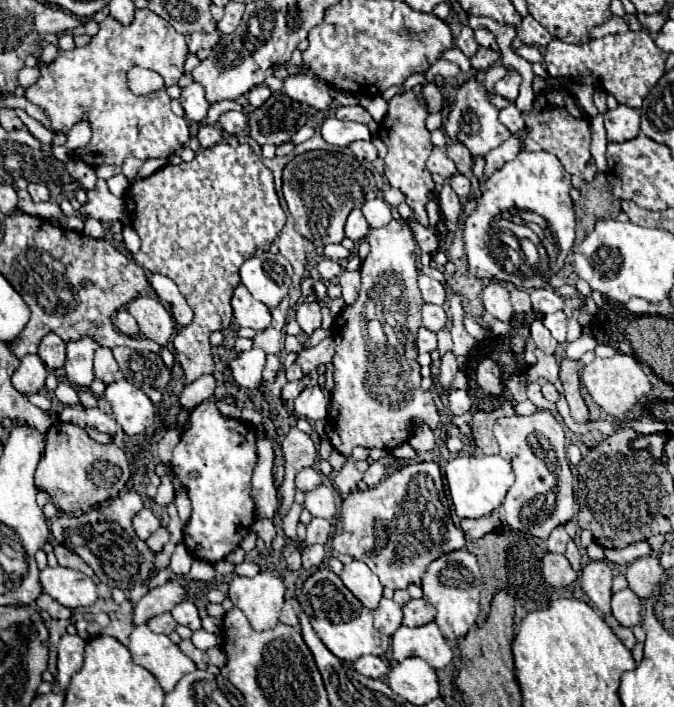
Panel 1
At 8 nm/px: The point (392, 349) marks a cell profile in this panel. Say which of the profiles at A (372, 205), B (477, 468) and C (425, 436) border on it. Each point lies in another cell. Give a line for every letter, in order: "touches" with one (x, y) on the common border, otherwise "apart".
A: touches (384, 225)
B: apart
C: touches (430, 427)

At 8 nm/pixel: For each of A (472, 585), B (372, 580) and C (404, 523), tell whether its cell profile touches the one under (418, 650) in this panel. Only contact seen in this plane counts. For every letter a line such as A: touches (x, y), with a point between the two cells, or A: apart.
A: touches (440, 630)
B: apart
C: apart

